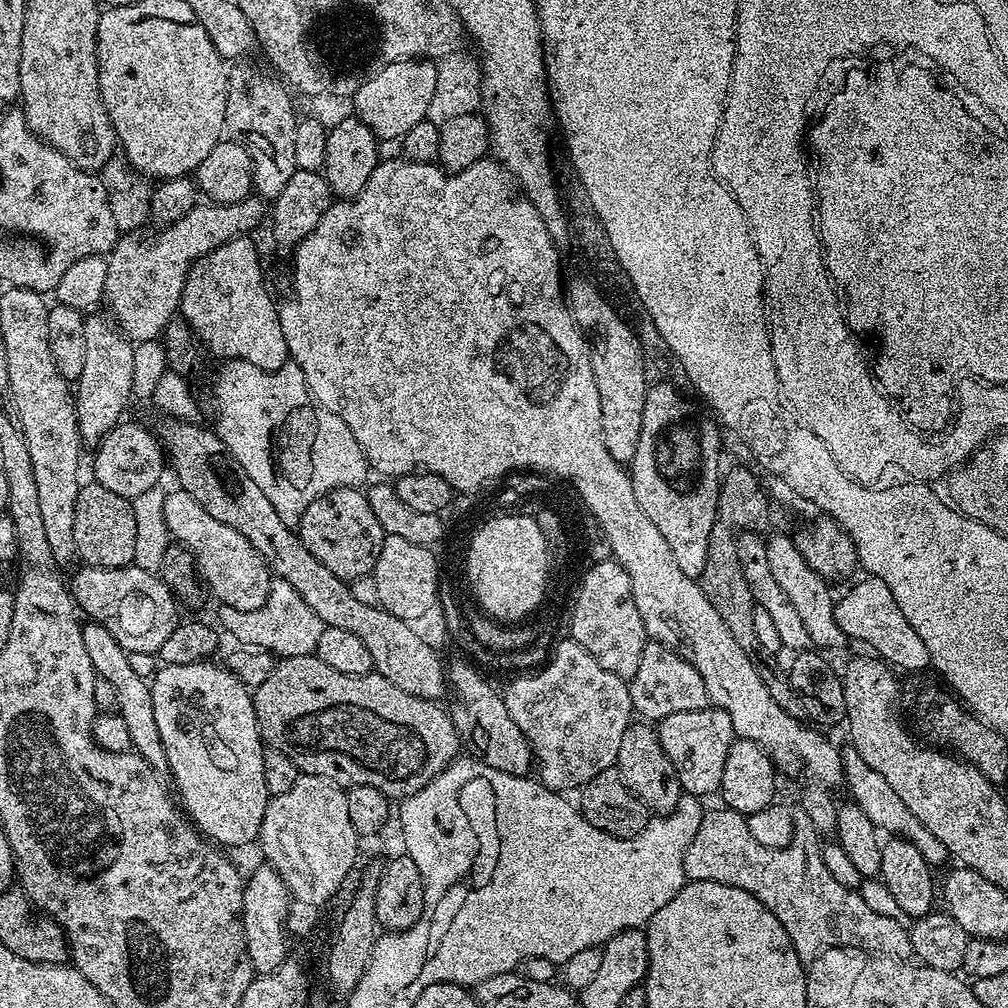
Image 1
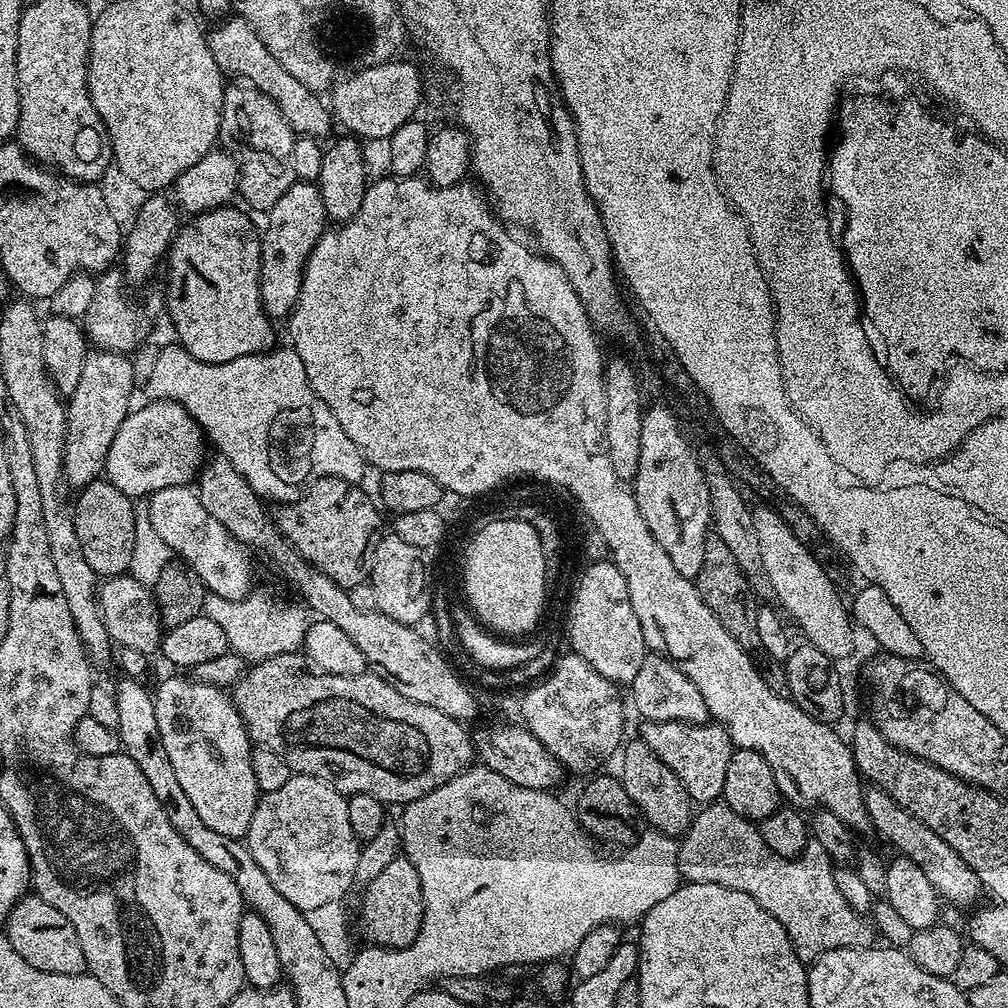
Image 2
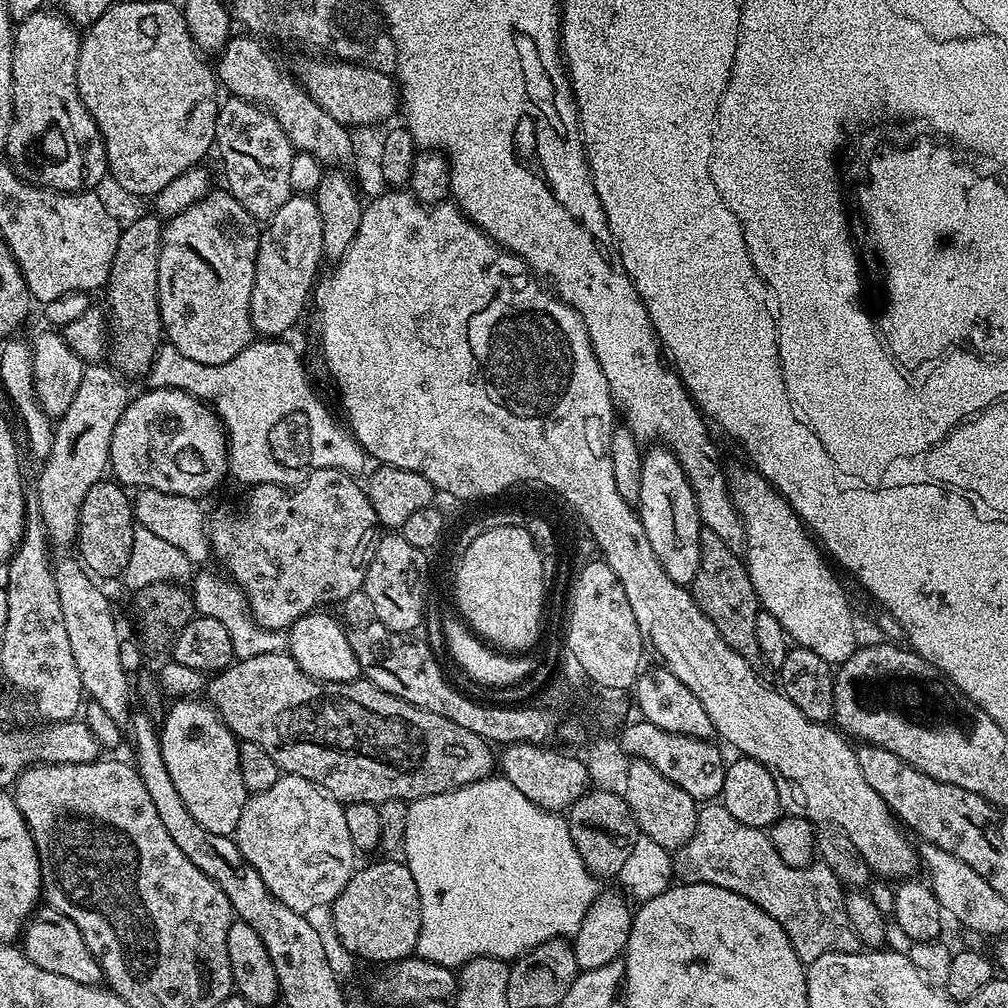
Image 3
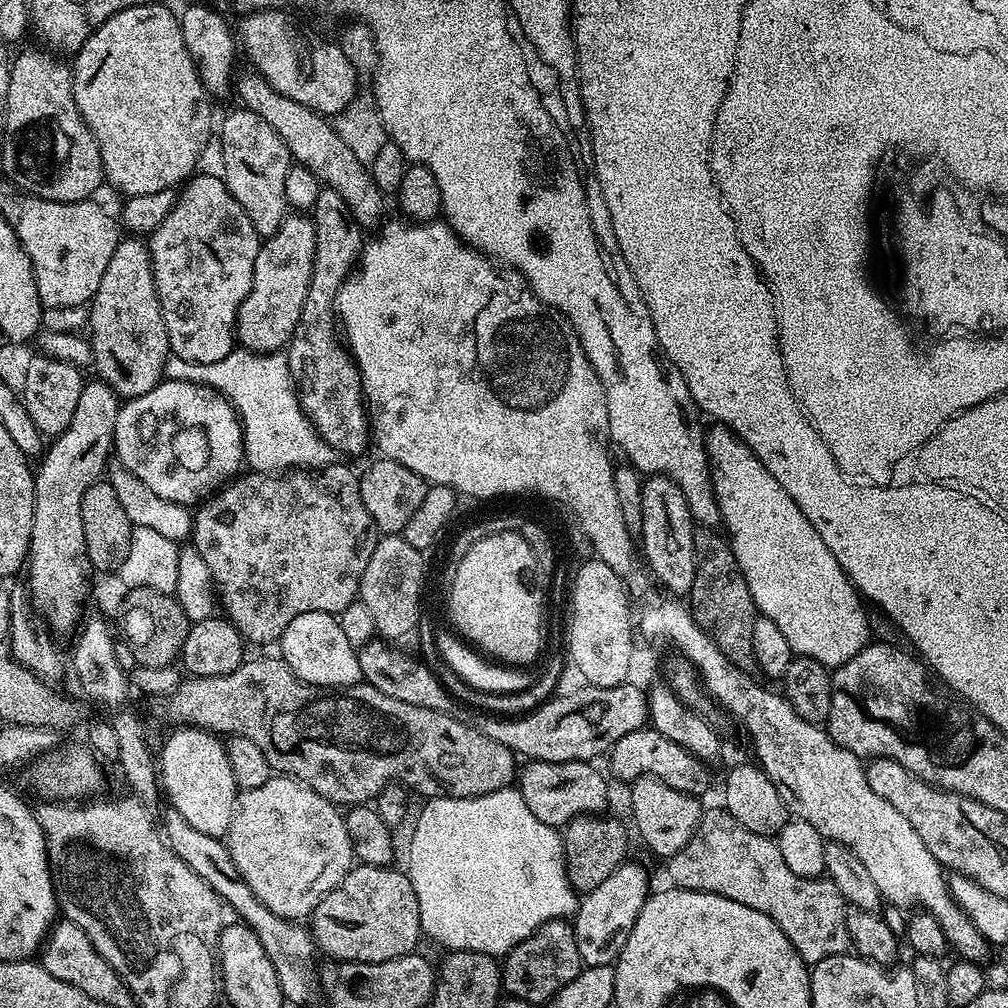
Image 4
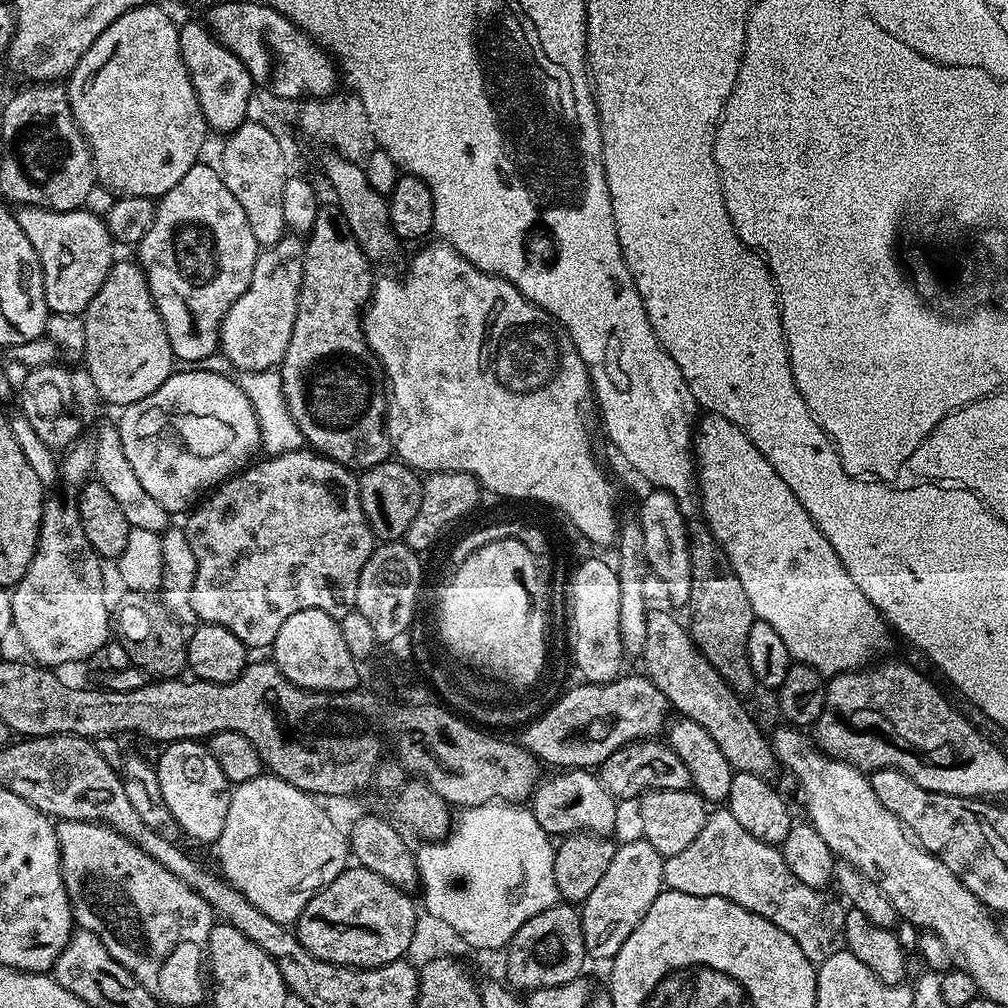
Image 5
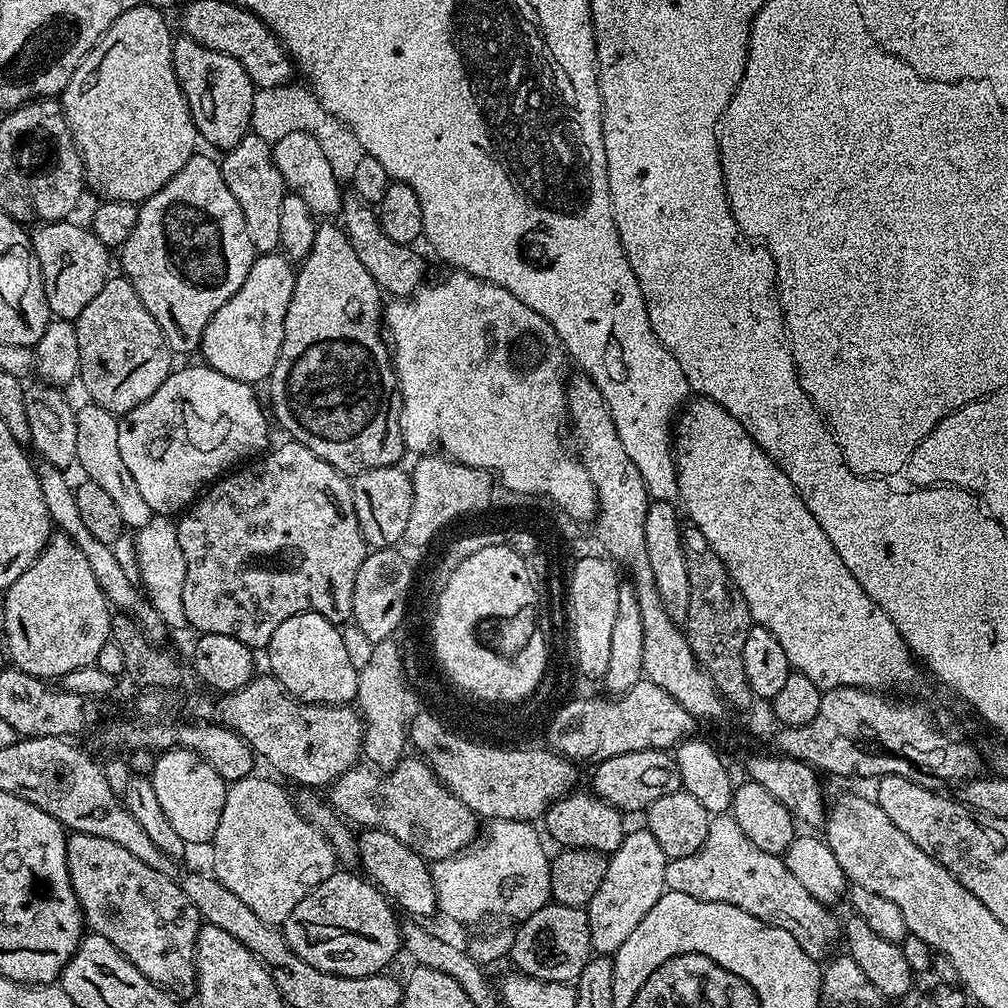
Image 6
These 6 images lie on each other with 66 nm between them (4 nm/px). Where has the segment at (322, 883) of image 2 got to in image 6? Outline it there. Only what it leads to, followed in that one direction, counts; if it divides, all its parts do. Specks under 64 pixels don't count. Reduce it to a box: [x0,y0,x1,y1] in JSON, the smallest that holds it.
[210,774,338,926]

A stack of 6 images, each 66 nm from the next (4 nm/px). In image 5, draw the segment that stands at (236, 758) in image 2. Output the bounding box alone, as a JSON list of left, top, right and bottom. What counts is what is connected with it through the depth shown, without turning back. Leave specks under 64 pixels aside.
[155,740,232,846]

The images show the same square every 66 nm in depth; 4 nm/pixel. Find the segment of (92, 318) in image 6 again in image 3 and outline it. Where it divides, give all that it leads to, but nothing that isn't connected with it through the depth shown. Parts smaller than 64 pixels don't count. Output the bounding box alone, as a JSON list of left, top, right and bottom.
[106,214,164,377]

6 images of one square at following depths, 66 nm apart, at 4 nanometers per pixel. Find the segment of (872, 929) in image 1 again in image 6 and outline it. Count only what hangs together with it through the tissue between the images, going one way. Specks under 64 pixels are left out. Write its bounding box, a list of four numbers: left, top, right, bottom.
[664,814,842,962]

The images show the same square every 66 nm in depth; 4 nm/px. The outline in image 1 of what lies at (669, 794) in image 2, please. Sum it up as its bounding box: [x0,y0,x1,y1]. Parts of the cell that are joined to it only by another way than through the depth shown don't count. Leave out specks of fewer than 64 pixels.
[614,722,682,814]

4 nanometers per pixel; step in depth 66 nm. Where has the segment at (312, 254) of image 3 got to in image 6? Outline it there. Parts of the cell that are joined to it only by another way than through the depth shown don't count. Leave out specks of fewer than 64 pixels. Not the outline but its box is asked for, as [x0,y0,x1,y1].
[199,251,296,386]

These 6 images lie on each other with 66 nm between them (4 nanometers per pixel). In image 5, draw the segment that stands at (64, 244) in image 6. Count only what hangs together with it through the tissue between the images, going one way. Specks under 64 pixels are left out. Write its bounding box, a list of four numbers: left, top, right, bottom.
[15,206,114,316]

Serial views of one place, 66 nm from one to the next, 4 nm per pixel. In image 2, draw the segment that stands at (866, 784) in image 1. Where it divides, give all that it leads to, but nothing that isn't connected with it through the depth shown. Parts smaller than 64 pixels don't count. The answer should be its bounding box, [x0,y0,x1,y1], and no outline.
[864,786,982,909]

